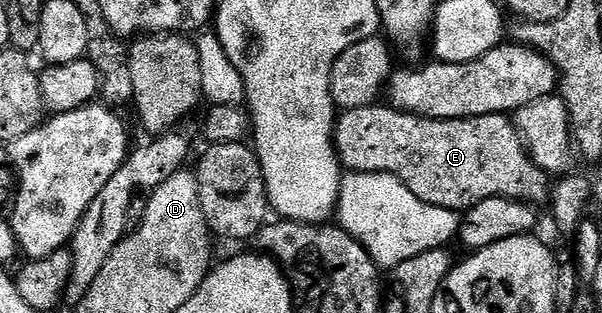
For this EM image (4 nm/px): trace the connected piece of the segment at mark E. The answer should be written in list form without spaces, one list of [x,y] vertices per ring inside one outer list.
[[[390,104],[379,105],[344,110],[338,115],[335,123],[335,151],[339,153],[340,163],[348,171],[392,174],[399,177],[409,191],[425,204],[456,212],[466,212],[486,198],[510,198],[528,204],[548,201],[553,189],[549,175],[531,159],[519,129],[507,114],[467,119],[429,119],[398,110]]]

